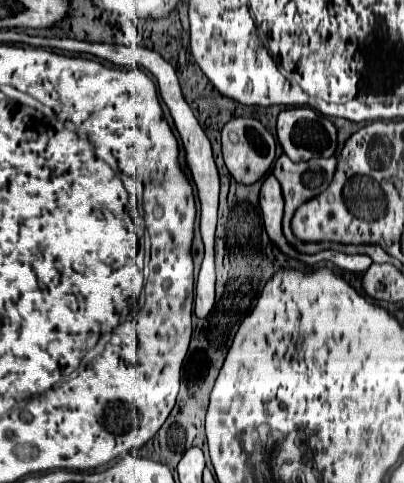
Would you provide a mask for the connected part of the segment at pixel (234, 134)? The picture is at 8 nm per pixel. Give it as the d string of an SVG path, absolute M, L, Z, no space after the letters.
M251 117L231 119L221 131L221 145L223 145L223 159L225 159L229 173L235 177L235 181L245 183L245 185L261 179L265 171L271 167L271 163L275 161L273 135L267 131L267 127L263 127L261 121L251 119Z

